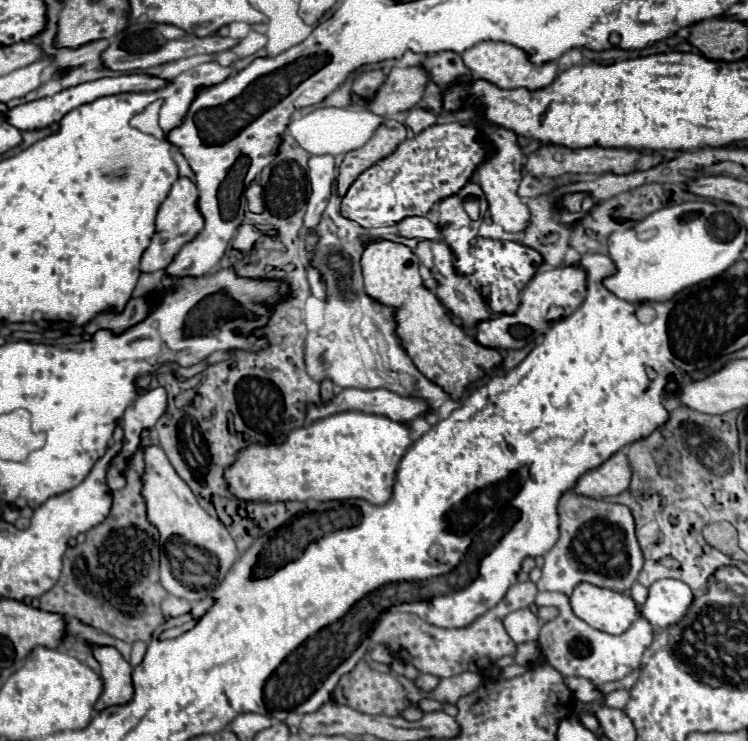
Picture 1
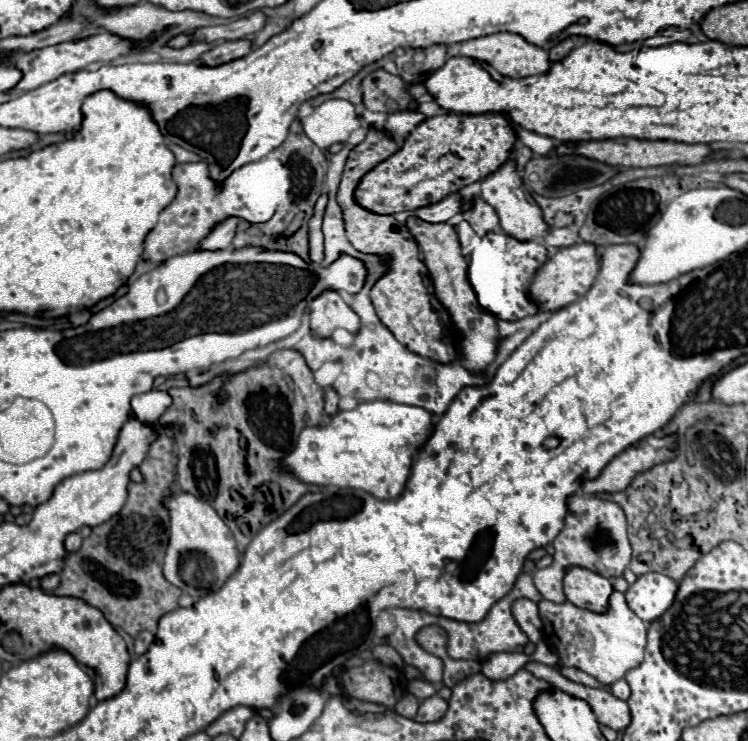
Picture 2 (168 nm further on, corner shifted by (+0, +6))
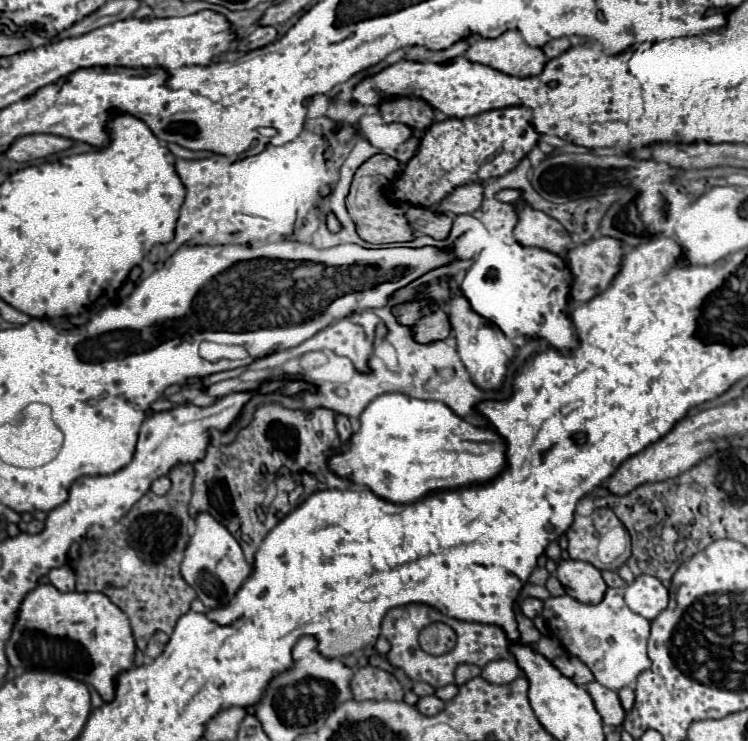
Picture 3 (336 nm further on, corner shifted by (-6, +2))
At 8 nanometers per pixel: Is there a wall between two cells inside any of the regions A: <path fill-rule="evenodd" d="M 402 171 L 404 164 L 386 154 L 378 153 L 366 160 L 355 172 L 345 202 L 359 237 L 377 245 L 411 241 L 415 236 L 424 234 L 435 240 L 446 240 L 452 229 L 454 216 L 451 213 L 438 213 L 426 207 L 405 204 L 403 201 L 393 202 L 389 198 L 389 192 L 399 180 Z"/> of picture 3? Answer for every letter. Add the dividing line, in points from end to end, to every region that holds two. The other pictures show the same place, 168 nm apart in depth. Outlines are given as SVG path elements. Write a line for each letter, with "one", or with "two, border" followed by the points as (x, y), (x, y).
A: two, border (408, 205), (405, 211), (405, 218), (410, 229), (416, 235)

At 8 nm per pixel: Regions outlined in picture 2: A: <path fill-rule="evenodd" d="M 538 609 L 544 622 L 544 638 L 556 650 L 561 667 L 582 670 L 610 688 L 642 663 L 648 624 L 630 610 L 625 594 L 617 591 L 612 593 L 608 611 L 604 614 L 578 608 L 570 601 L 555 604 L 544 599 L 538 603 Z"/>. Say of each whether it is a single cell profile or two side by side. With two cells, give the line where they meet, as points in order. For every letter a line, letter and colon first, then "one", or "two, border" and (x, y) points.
A: one

